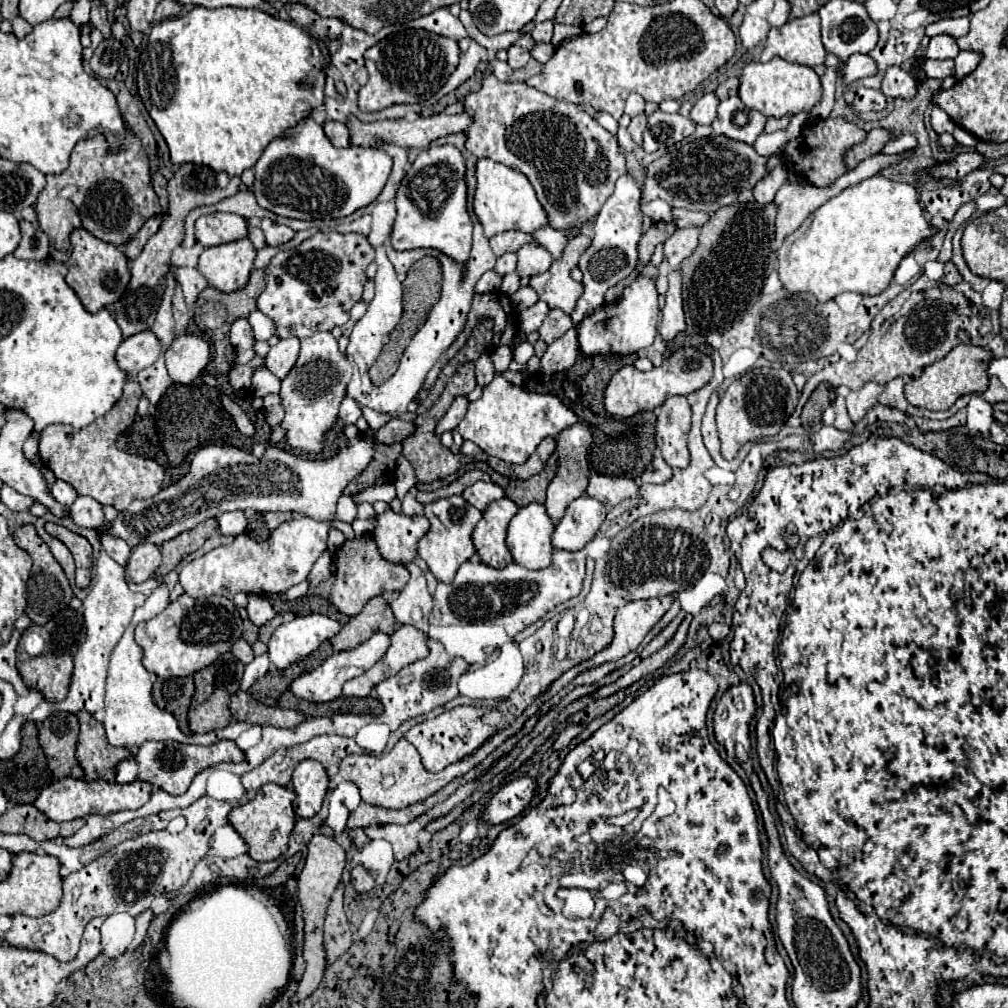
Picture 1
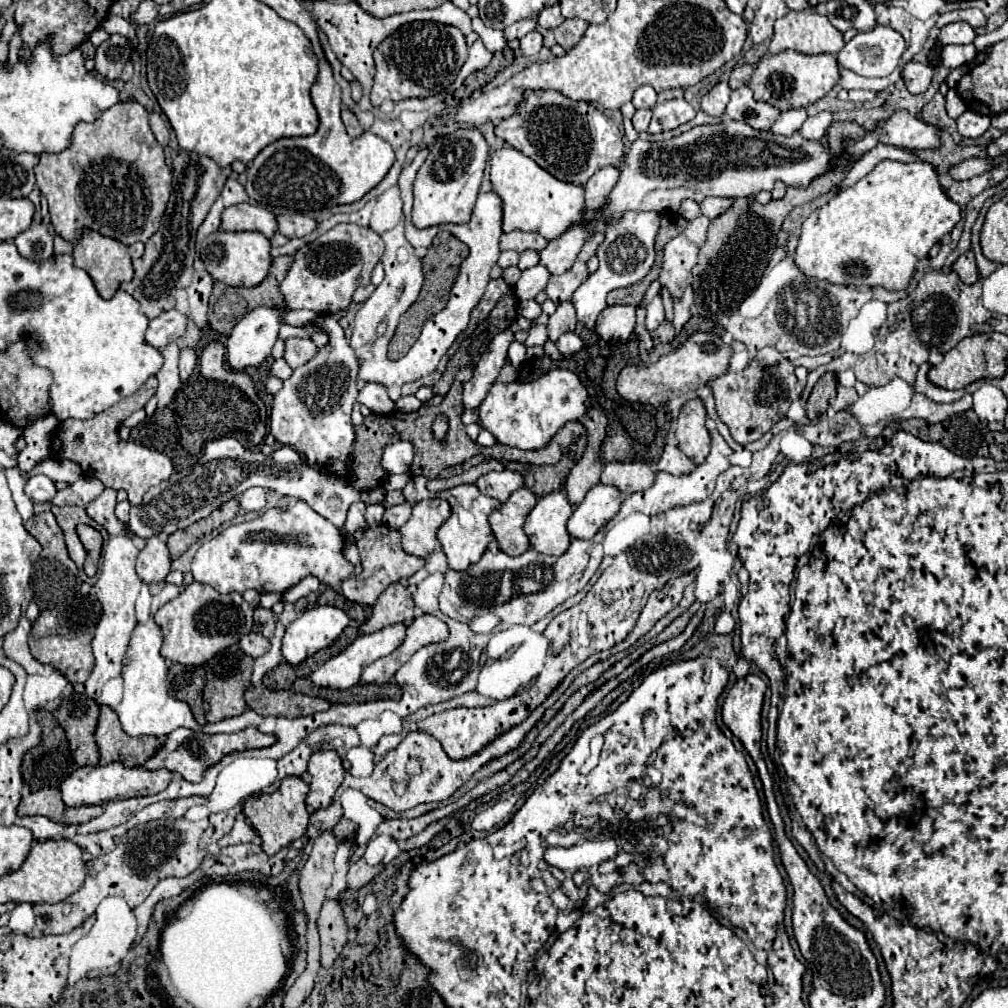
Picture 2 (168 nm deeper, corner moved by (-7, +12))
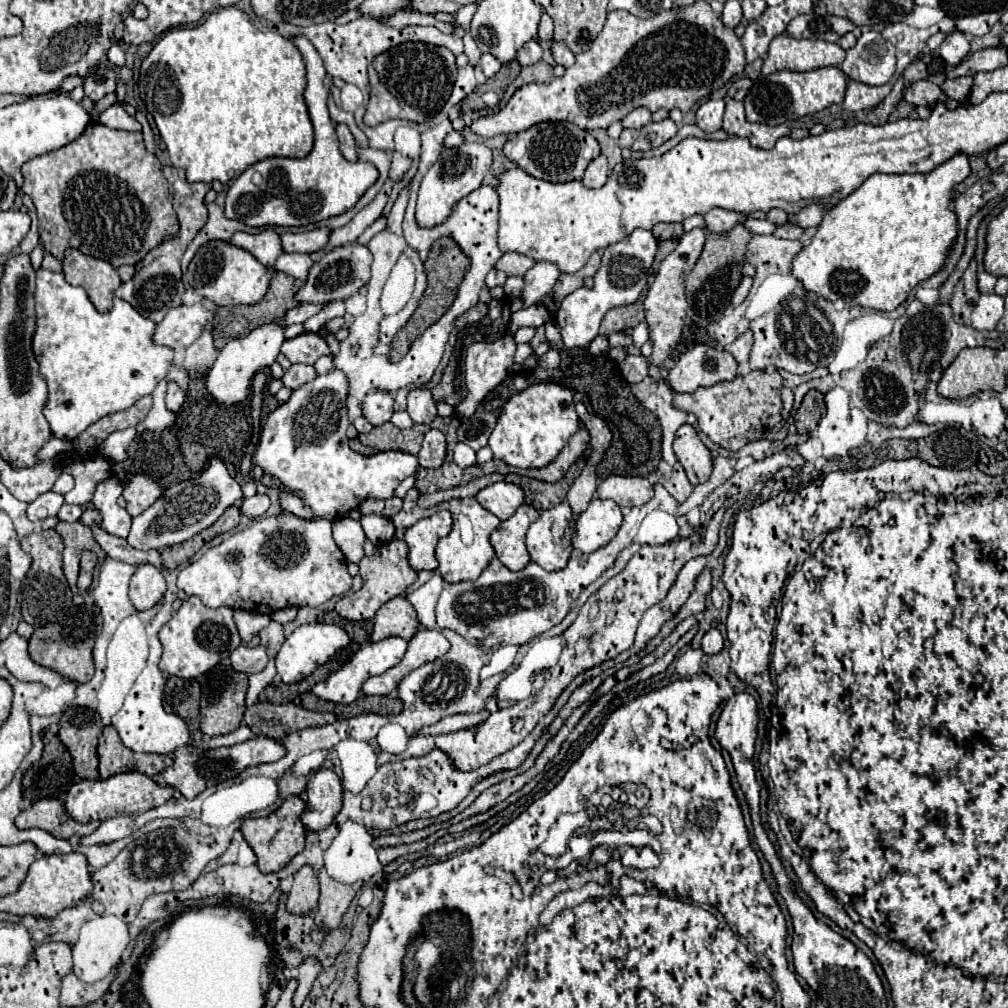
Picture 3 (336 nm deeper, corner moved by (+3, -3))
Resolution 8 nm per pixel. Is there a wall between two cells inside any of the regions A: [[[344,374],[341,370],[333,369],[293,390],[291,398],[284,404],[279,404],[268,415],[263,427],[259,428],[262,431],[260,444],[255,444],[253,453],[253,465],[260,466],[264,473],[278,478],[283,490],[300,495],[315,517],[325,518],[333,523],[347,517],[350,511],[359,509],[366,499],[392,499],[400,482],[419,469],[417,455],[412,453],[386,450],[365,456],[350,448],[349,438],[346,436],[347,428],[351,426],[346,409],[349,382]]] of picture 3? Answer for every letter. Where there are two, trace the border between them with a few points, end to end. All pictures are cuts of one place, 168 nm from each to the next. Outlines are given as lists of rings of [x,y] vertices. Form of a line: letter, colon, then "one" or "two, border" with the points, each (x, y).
A: one

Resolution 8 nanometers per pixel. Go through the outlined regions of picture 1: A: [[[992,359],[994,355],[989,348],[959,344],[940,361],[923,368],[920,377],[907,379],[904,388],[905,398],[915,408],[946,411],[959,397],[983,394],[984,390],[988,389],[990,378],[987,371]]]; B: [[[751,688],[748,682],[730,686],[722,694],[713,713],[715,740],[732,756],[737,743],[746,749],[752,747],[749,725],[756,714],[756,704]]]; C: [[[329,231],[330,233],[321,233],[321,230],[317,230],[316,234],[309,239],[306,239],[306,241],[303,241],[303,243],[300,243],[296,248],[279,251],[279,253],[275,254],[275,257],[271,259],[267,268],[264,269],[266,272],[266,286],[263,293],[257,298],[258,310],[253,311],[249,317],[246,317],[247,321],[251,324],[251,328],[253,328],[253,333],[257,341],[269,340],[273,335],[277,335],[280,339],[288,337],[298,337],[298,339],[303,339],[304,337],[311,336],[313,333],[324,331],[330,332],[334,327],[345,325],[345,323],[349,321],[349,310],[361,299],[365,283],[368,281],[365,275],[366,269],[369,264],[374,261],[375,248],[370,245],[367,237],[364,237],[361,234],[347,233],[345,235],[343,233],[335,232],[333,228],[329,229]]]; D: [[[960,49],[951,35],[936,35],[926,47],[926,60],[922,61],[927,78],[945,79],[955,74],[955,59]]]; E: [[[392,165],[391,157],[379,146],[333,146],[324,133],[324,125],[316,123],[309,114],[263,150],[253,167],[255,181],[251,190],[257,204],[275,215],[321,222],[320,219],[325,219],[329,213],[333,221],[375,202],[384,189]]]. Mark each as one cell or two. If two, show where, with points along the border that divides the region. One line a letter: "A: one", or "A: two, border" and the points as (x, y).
A: one
B: one
C: two, border (257, 310), (266, 314), (274, 322), (276, 334)
D: two, border (927, 58), (952, 58), (954, 60)
E: one

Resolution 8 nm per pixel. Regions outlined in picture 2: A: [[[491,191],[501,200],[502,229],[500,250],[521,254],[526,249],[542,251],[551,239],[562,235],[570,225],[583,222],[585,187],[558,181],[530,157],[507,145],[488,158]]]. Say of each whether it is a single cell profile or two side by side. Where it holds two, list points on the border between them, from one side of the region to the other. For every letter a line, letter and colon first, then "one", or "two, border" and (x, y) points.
A: two, border (503, 232), (520, 228), (537, 232), (548, 240)

